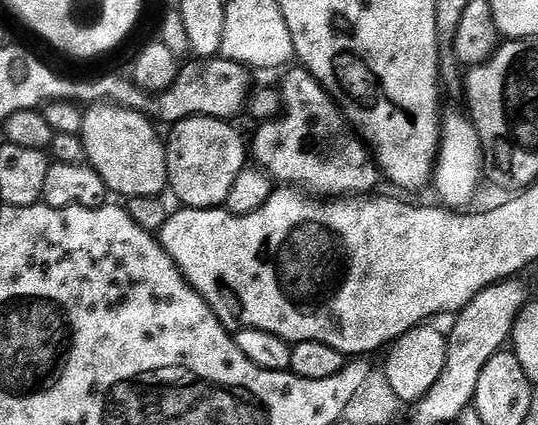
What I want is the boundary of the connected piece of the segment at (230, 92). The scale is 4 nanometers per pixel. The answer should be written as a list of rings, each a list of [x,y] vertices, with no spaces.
[[[222,57],[206,61],[184,62],[179,69],[179,75],[167,91],[158,92],[155,111],[167,122],[174,125],[182,119],[192,119],[194,115],[208,115],[214,119],[234,120],[238,111],[244,110],[247,96],[252,90],[253,82],[248,68]]]

